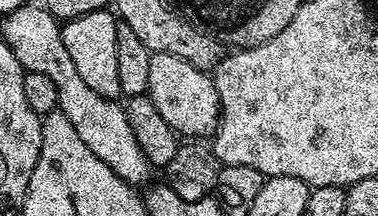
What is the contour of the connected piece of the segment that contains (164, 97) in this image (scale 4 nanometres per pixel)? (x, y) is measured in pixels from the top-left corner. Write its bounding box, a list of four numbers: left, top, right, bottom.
[146,53,219,139]

